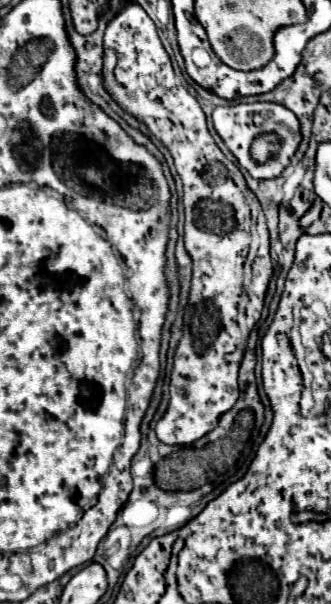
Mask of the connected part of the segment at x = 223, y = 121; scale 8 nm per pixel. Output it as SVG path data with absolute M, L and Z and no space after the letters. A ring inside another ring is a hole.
M258 101L258 103L238 103L238 105L216 107L212 113L212 123L214 123L216 133L222 137L224 145L238 159L238 165L244 167L254 179L276 179L276 177L280 177L282 171L290 165L290 159L294 157L294 153L298 151L298 145L302 141L300 121L296 119L296 115L292 115L292 111L288 111L288 107L284 107L280 103L260 103ZM266 131L274 131L282 137L282 149L274 159L270 159L264 165L258 165L250 157L250 145L252 145L254 137L258 137L260 133L266 133Z

